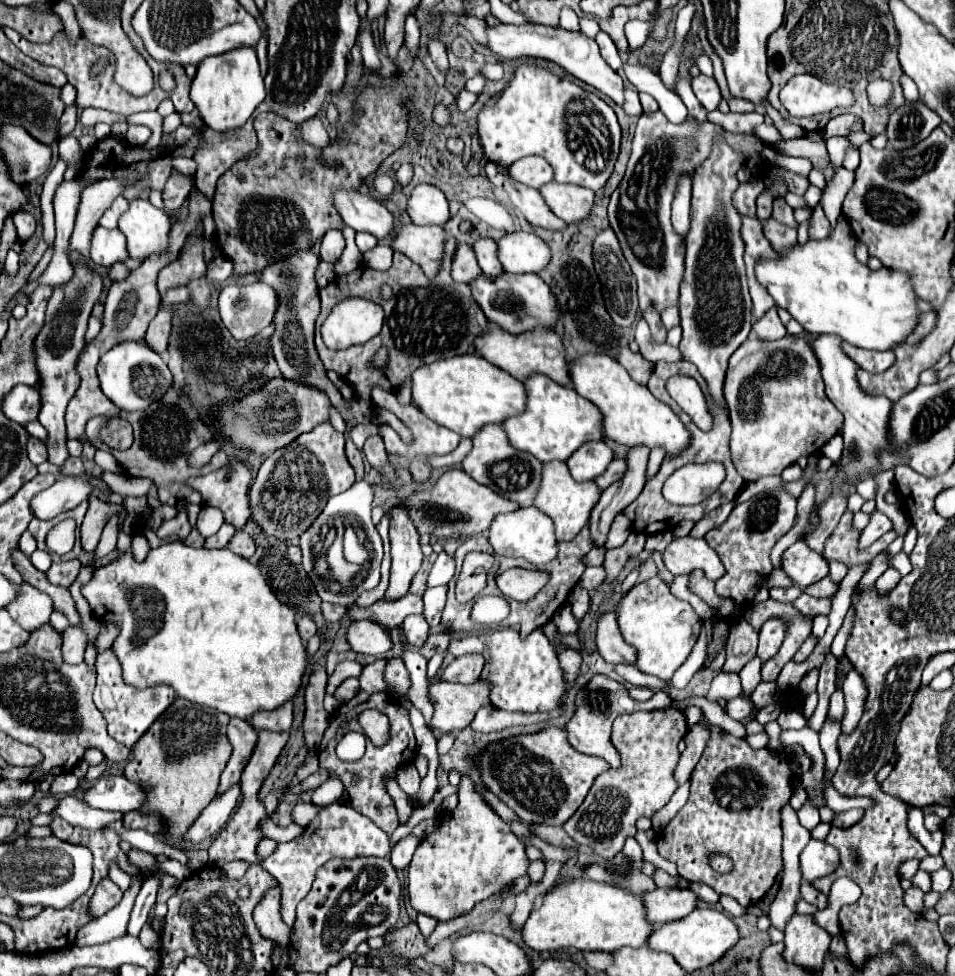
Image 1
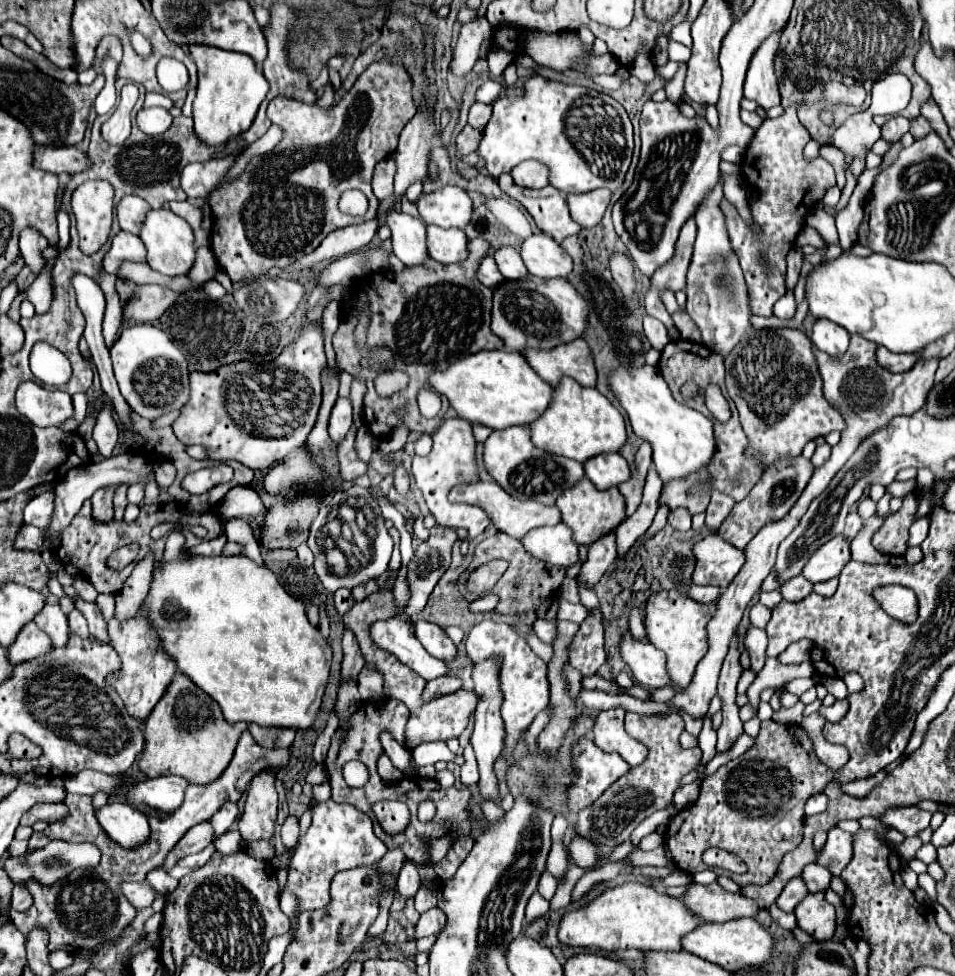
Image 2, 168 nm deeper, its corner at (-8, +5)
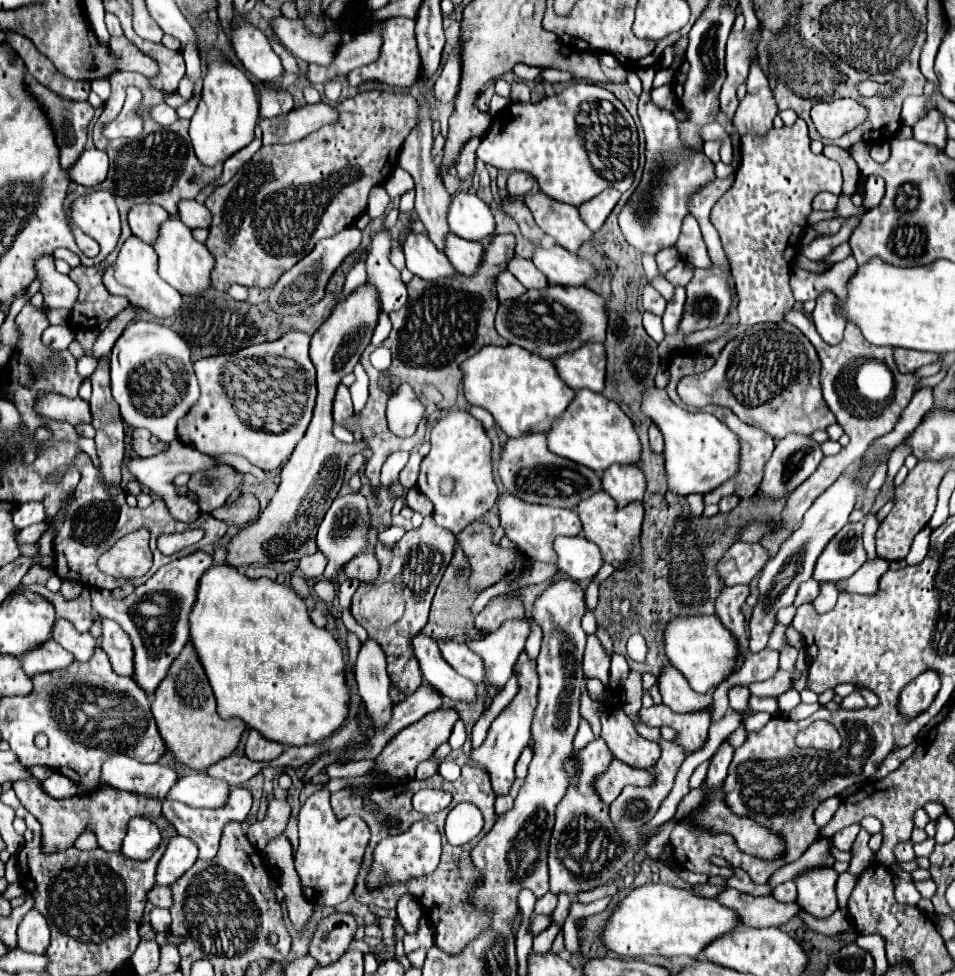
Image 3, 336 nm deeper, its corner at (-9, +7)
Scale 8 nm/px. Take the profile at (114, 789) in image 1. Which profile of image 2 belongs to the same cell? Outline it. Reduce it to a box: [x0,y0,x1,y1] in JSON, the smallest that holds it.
[125,775,187,811]

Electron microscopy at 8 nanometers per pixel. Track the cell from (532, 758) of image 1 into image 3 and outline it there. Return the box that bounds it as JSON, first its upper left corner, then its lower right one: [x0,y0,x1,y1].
[594,759,652,805]

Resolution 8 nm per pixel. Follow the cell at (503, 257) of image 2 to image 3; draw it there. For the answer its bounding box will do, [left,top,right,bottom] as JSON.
[508,255,548,289]

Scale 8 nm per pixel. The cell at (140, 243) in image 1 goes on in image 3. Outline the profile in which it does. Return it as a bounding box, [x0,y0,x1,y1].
[152,215,212,295]

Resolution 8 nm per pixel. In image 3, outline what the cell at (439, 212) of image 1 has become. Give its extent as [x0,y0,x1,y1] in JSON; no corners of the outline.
[448,191,494,241]

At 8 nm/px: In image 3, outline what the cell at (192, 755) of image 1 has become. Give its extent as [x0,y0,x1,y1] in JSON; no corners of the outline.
[152,645,246,771]

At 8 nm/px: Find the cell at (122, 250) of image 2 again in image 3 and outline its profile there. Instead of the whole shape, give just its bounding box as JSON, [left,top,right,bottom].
[104,235,182,319]

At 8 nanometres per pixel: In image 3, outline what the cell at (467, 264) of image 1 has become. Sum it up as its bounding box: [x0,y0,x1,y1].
[496,271,526,301]

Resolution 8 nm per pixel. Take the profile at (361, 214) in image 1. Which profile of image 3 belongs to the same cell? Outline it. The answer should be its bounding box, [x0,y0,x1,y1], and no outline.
[402,231,456,281]

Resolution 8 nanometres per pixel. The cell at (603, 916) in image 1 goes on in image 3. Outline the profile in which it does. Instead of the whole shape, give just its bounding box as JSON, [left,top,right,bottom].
[600,883,738,957]

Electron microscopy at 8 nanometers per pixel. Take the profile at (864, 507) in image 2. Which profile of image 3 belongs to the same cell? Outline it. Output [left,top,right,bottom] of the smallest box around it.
[864,513,878,559]

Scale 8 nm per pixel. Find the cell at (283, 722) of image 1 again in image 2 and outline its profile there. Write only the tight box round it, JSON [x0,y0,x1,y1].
[249,723,295,749]

